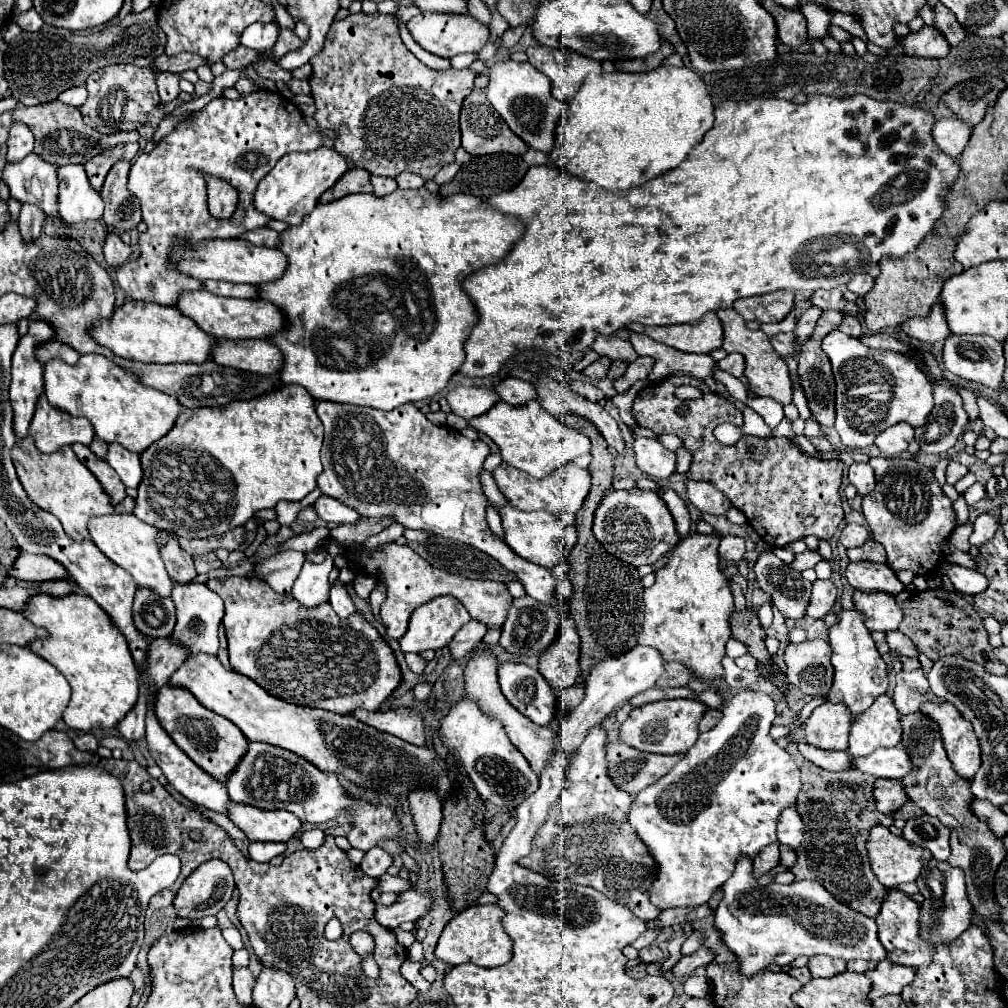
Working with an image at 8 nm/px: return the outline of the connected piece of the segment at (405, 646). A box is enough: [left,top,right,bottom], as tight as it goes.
[399,597,469,653]

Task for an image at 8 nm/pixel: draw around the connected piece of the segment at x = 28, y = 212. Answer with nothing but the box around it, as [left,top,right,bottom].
[19,203,45,239]

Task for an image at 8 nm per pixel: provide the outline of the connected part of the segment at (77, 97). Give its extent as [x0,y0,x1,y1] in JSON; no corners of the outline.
[59,85,87,107]

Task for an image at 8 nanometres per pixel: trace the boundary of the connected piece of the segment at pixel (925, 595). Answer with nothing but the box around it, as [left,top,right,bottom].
[901,589,1007,675]

